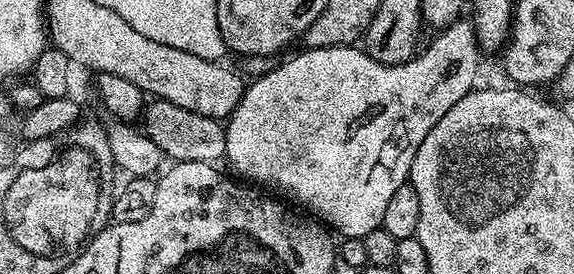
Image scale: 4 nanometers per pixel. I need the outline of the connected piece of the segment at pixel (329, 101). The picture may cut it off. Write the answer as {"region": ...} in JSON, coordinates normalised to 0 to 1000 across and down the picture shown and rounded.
{"region":[[[803,62],[798,80],[786,84],[761,128],[767,131],[740,186],[737,175],[720,215],[700,237],[679,237],[678,245],[666,237],[645,212],[639,186],[620,164],[540,172],[524,182],[524,201],[516,201],[510,215],[498,219],[497,230],[483,226],[472,259],[465,259],[462,274],[444,277],[427,314],[422,369],[415,369],[408,412],[394,442],[390,496],[394,500],[395,591],[404,591],[413,642],[427,639],[427,646],[418,646],[432,661],[444,661],[448,672],[469,668],[470,679],[483,682],[490,697],[490,704],[486,701],[490,715],[503,712],[503,719],[495,719],[507,730],[510,745],[524,741],[524,748],[516,748],[524,759],[538,755],[538,763],[530,763],[542,774],[556,810],[577,832],[587,861],[592,854],[592,865],[599,872],[632,872],[638,850],[645,850],[652,832],[667,818],[672,745],[679,737],[679,719],[686,719],[688,697],[702,668],[713,664],[711,635],[718,613],[718,591],[728,558],[728,529],[735,529],[735,515],[742,515],[742,485],[749,485],[749,471],[756,471],[756,456],[763,456],[763,442],[770,442],[770,427],[777,427],[777,412],[784,412],[784,398],[791,398],[791,383],[798,369],[805,369],[805,354],[817,347],[831,314],[829,270],[836,259],[840,190],[836,157],[829,146],[829,99],[824,84],[814,66]]]}

